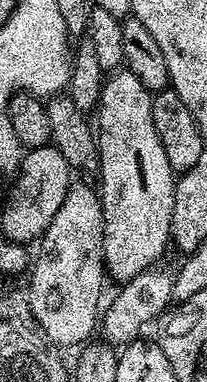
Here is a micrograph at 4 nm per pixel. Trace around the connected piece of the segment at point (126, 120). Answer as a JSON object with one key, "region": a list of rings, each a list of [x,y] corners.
{"region":[[[122,67],[117,71],[111,72],[109,76],[102,82],[102,94],[96,106],[96,114],[98,113],[98,125],[96,121],[96,136],[98,138],[98,163],[99,176],[102,177],[102,185],[100,184],[100,196],[102,199],[102,214],[104,215],[104,239],[102,240],[102,250],[104,251],[104,263],[106,264],[106,272],[111,278],[114,277],[118,283],[125,283],[133,279],[136,275],[140,275],[146,269],[155,268],[159,264],[158,261],[165,251],[166,245],[171,244],[170,224],[172,223],[172,203],[174,202],[174,183],[176,174],[174,168],[168,163],[168,155],[164,155],[164,143],[160,143],[160,135],[156,135],[156,127],[152,119],[152,103],[154,98],[149,89],[144,87],[144,83],[140,83],[140,79],[130,73],[130,70]]]}

